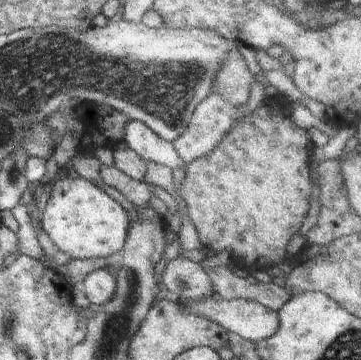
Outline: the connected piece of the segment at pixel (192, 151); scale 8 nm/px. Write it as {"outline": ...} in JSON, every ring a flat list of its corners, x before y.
{"outline":[[254,87,250,103,246,103,242,108,235,108,230,105,228,101,224,101,224,97,220,97,218,93,211,92,198,107,196,107,189,127,186,127,186,130,180,137,176,137,176,139,172,141,172,145,174,149,176,149,176,153,178,153,180,159,188,165,196,161,196,159,200,159,208,153,211,153,214,147,218,145,218,141,221,141,222,137,225,137,230,132,232,125,234,125,238,119,250,115,250,113,254,111,254,107,258,105,258,101,262,101,262,99,264,99,262,87]]}

